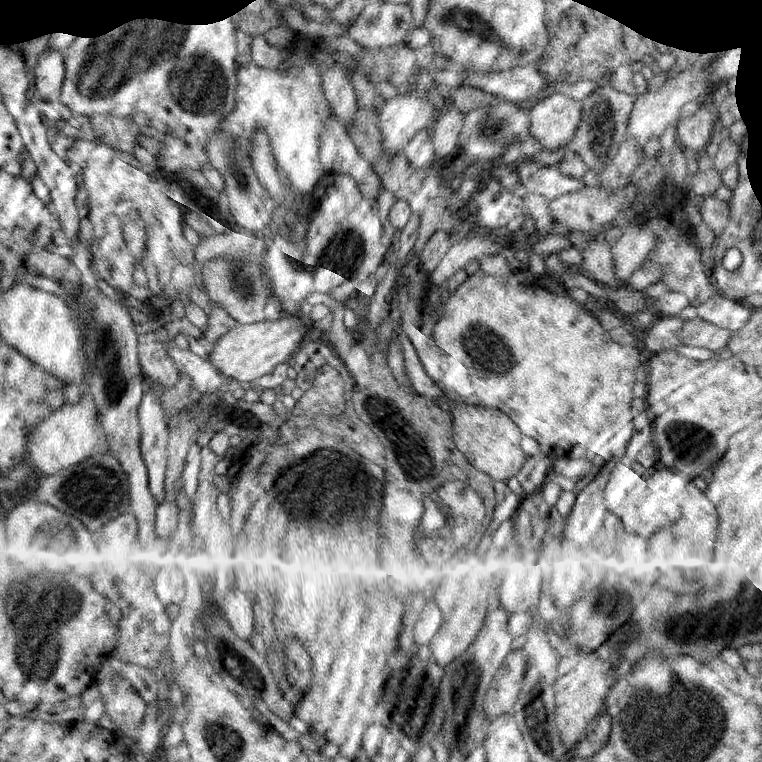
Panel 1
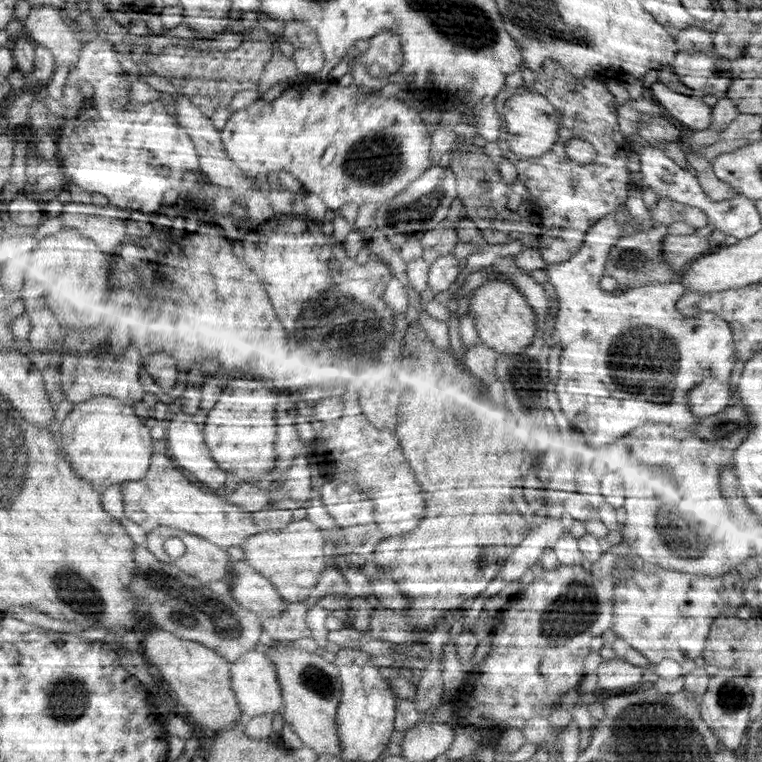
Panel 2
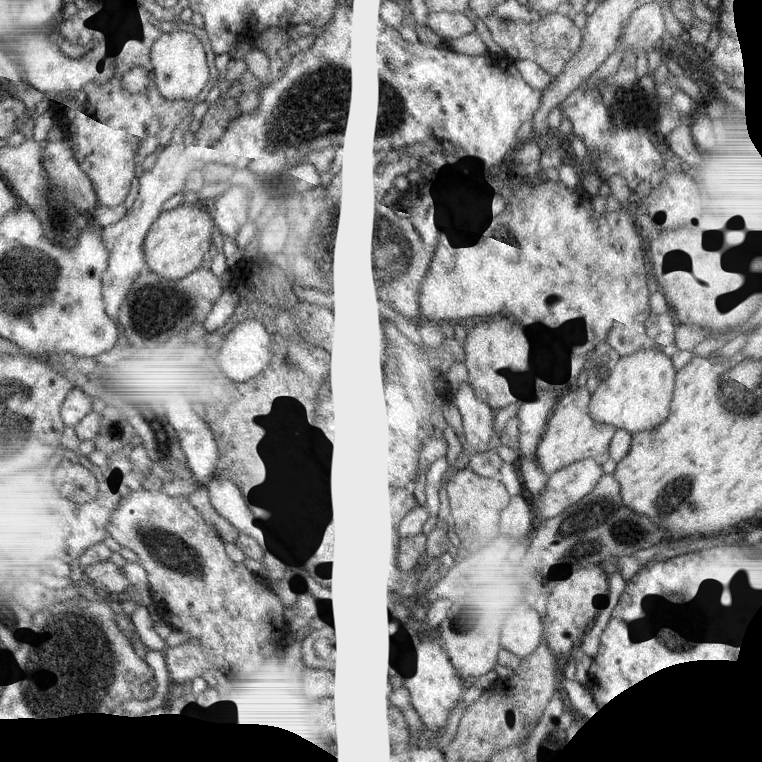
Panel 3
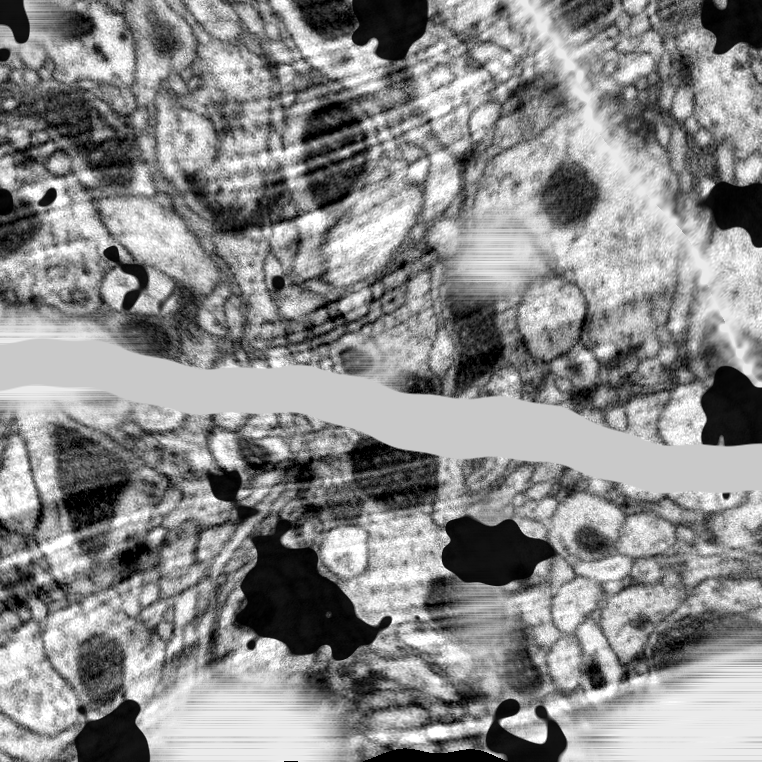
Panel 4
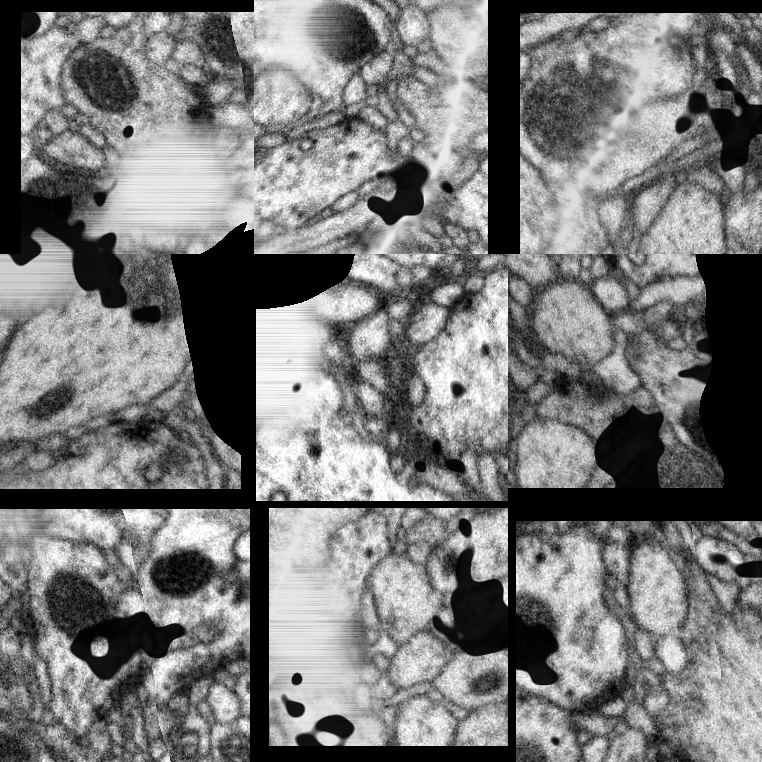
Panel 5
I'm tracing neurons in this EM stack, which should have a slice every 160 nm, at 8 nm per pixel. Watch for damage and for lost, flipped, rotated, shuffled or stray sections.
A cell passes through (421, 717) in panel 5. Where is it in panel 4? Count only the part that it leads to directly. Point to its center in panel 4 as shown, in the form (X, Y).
(564, 663)

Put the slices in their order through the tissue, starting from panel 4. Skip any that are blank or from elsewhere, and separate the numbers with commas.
4, 1, 3, 2, 5

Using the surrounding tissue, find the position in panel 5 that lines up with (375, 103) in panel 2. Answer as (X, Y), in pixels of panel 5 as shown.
(279, 144)

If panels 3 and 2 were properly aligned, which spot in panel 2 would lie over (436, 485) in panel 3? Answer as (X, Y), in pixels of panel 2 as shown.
(333, 539)

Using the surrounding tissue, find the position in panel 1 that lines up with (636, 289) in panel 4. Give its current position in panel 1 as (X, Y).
(596, 423)

